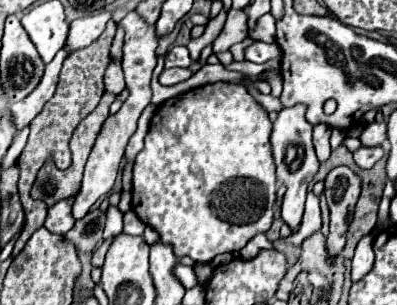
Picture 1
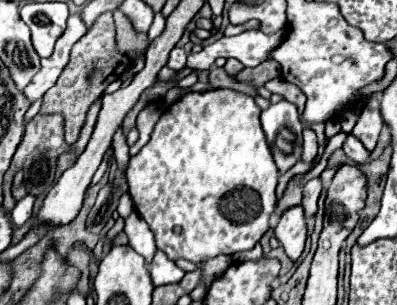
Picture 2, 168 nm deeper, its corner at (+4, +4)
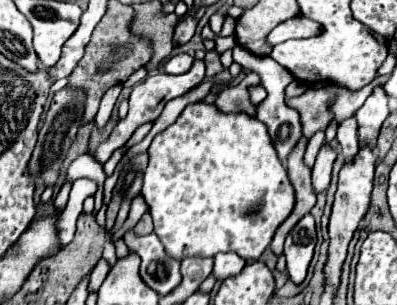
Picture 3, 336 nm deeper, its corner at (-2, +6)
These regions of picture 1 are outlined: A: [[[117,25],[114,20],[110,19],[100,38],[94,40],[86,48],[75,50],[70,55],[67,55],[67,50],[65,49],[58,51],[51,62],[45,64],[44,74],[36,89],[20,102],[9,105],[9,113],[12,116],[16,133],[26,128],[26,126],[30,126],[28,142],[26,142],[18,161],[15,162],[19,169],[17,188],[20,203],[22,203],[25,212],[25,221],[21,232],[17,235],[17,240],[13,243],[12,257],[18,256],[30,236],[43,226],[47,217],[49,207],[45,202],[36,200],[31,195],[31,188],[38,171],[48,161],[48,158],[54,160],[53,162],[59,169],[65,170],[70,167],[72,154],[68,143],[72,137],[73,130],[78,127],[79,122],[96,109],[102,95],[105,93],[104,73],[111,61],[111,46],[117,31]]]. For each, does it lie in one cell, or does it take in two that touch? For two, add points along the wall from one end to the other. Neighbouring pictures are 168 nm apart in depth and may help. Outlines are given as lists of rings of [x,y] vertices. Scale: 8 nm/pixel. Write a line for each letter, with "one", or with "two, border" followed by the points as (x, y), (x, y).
A: two, border (67, 55), (61, 63), (53, 94), (29, 122), (29, 125)

